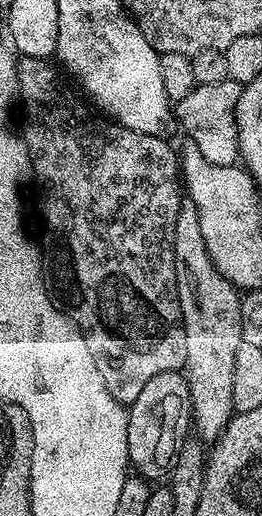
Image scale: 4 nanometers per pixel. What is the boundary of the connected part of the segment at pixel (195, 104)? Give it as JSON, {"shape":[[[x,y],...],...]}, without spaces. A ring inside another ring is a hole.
{"shape":[[[228,79],[221,83],[196,84],[195,89],[177,103],[177,121],[187,132],[186,140],[195,145],[209,163],[234,165],[240,160],[235,112],[242,94],[243,85]]]}

